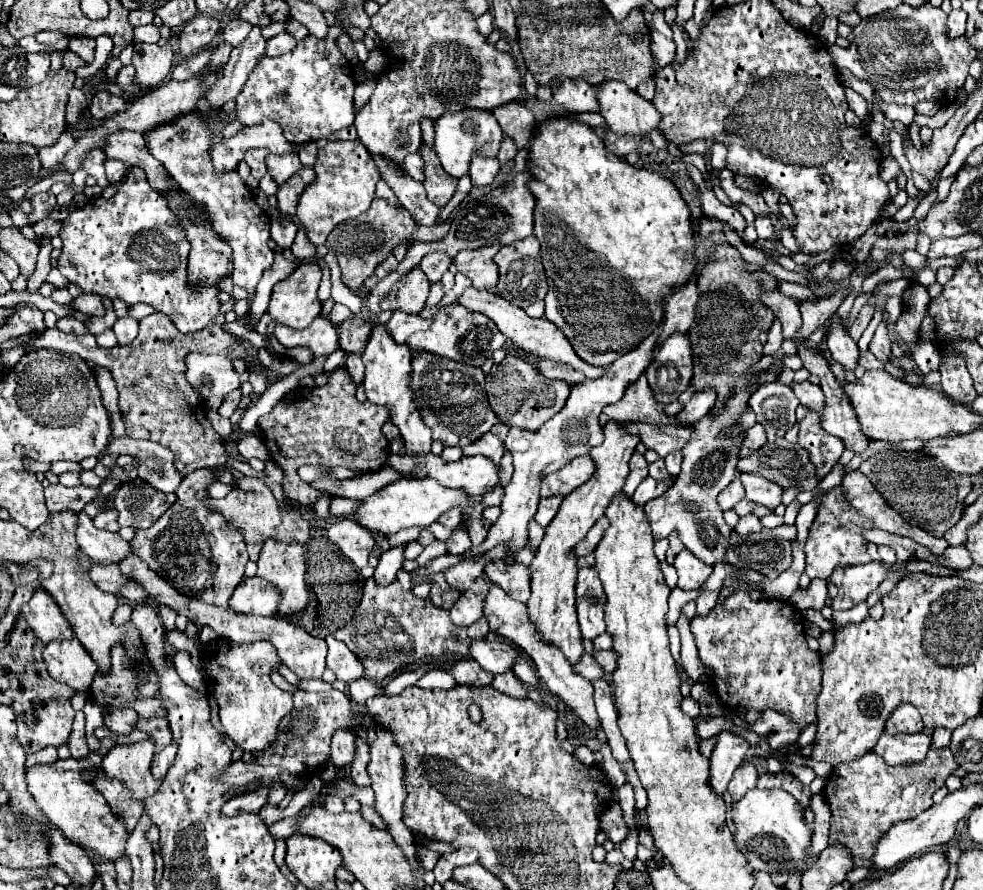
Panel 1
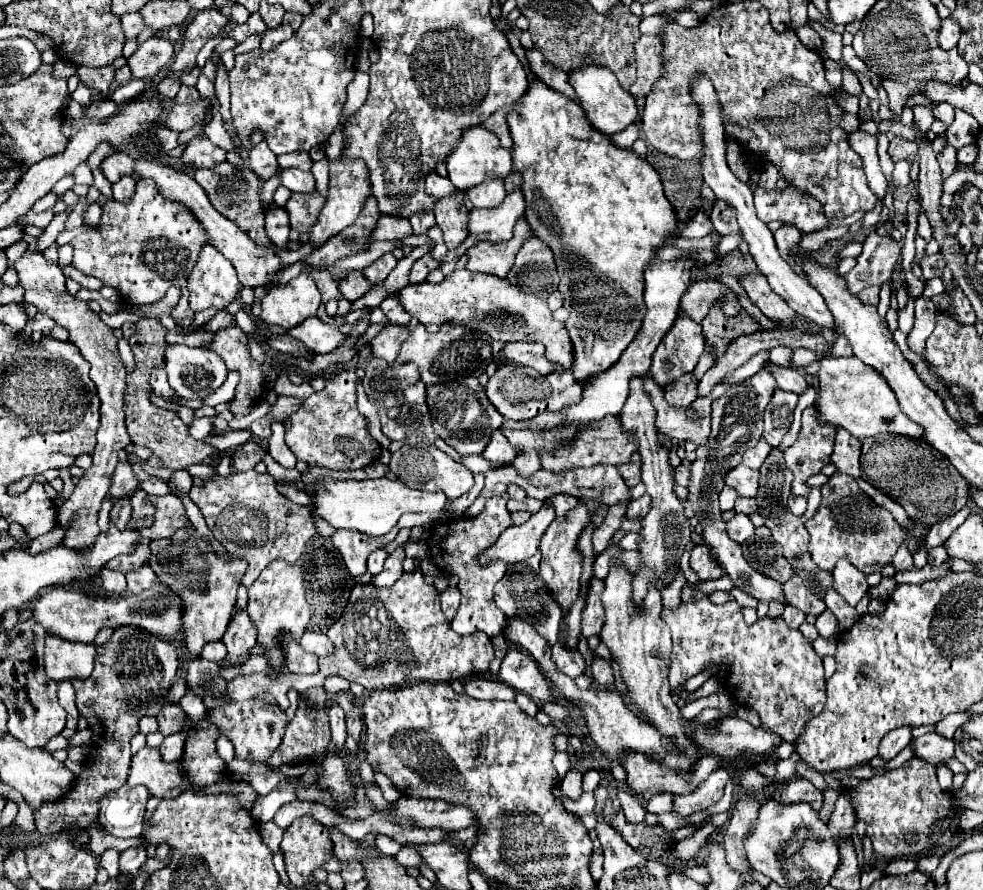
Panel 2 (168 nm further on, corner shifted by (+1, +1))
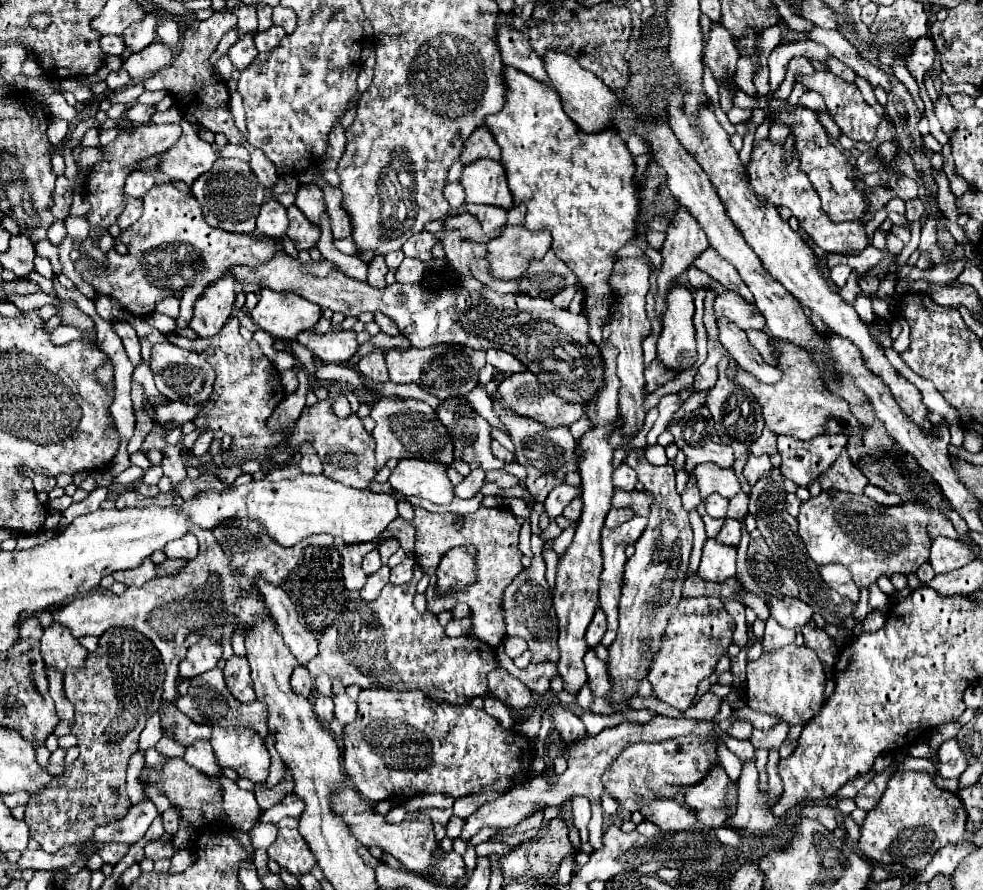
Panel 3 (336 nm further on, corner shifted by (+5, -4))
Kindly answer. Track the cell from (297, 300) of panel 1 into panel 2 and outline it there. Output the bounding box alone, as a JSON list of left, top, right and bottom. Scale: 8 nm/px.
[260,274,320,330]

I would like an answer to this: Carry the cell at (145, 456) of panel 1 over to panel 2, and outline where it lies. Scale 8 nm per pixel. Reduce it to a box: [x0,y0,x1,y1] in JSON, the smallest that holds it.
[140,478,170,496]

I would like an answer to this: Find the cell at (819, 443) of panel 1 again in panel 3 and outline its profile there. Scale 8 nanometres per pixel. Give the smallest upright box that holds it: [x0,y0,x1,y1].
[778,435,848,487]

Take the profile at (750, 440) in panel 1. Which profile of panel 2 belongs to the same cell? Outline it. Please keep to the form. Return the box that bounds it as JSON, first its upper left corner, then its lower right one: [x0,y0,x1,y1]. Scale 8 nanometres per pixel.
[744,440,772,470]

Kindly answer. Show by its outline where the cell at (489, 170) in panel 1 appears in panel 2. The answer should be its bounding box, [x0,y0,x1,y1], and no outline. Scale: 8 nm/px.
[466,182,506,208]

